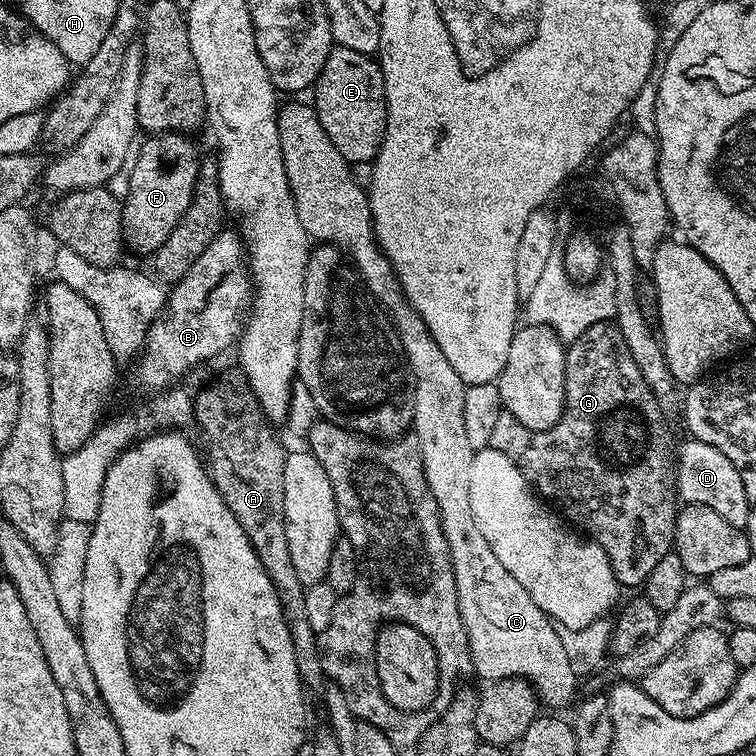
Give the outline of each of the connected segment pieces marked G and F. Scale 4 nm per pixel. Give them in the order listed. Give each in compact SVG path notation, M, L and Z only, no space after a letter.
M598 321L596 325L590 326L577 340L567 345L566 394L564 395L564 413L559 422L550 430L535 432L526 426L522 426L522 422L518 422L518 418L514 418L509 412L501 411L498 423L494 425L494 431L490 434L488 447L505 452L514 461L525 478L527 478L533 489L545 501L555 505L569 525L579 529L591 543L602 546L602 550L608 555L608 561L616 575L617 585L623 587L625 584L628 588L639 589L646 582L646 578L650 578L650 570L654 570L654 566L658 566L658 562L662 562L664 555L673 551L674 548L672 539L674 538L674 530L676 529L678 504L674 499L673 493L670 491L668 428L664 425L663 411L665 412L665 409L662 407L660 401L656 399L656 395L650 390L646 378L642 378L641 372L638 371L638 366L634 366L634 358L630 358L630 350L626 350L626 342L622 342L622 334L617 330L615 323Z
M161 132L147 137L144 145L137 147L134 159L131 161L132 173L128 176L128 197L123 197L122 211L124 213L124 243L136 252L153 254L170 237L170 232L177 226L179 218L185 213L194 194L195 178L198 174L198 155L187 135L179 132Z

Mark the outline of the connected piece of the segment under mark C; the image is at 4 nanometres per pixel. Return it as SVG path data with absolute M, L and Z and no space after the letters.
M311 103L288 104L285 108L283 105L276 113L276 121L286 178L302 227L313 241L332 244L352 261L368 293L384 309L402 342L414 386L411 431L422 454L430 494L438 502L446 546L450 546L458 610L466 626L475 675L480 675L484 682L518 676L535 688L541 705L548 707L549 704L552 710L560 710L556 708L563 704L571 705L577 699L578 676L570 668L557 625L526 594L526 586L498 562L494 550L490 550L490 542L482 538L482 530L474 522L474 510L470 510L473 451L466 438L464 379L450 366L434 334L430 334L426 322L406 298L396 271L376 241L368 193L358 186L353 165L338 154L338 146L322 130L315 107Z

